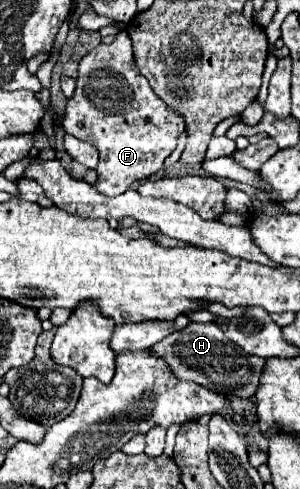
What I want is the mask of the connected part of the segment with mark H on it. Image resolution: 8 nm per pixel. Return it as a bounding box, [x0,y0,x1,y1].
[151,322,265,398]

